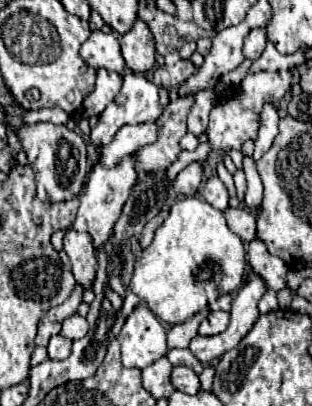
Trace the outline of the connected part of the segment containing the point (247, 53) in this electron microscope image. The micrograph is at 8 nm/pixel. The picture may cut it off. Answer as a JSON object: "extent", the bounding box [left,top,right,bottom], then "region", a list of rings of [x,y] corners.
{"extent":[244,29,266,61],"region":[[[254,29],[248,33],[244,39],[244,57],[256,61],[266,47],[266,31],[264,29]]]}

